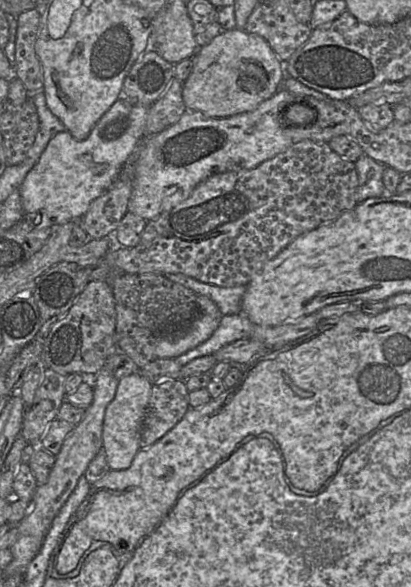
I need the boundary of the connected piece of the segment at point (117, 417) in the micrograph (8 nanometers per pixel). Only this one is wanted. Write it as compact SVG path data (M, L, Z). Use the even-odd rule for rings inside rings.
M139 372L118 381L114 399L107 406L103 423L103 451L112 471L128 469L140 450L140 437L144 412L149 402L153 383Z

